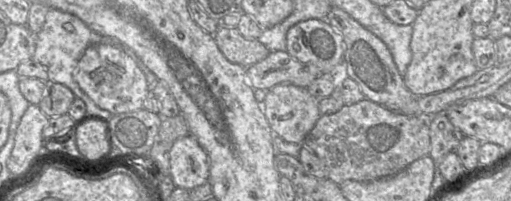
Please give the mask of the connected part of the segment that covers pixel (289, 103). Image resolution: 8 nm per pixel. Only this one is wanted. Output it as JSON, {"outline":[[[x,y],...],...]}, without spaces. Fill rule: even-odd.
{"outline":[[[278,84],[260,104],[273,134],[287,142],[303,143],[320,117],[318,102],[307,88]]]}

